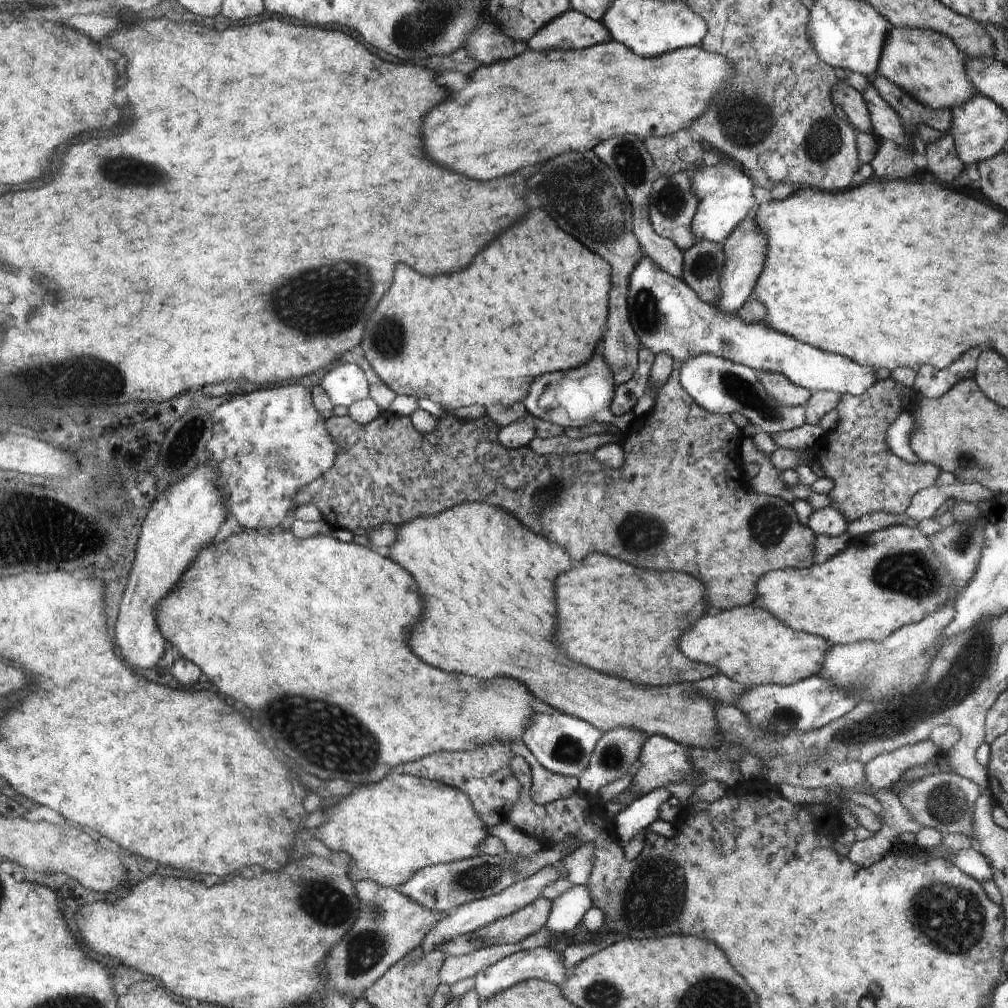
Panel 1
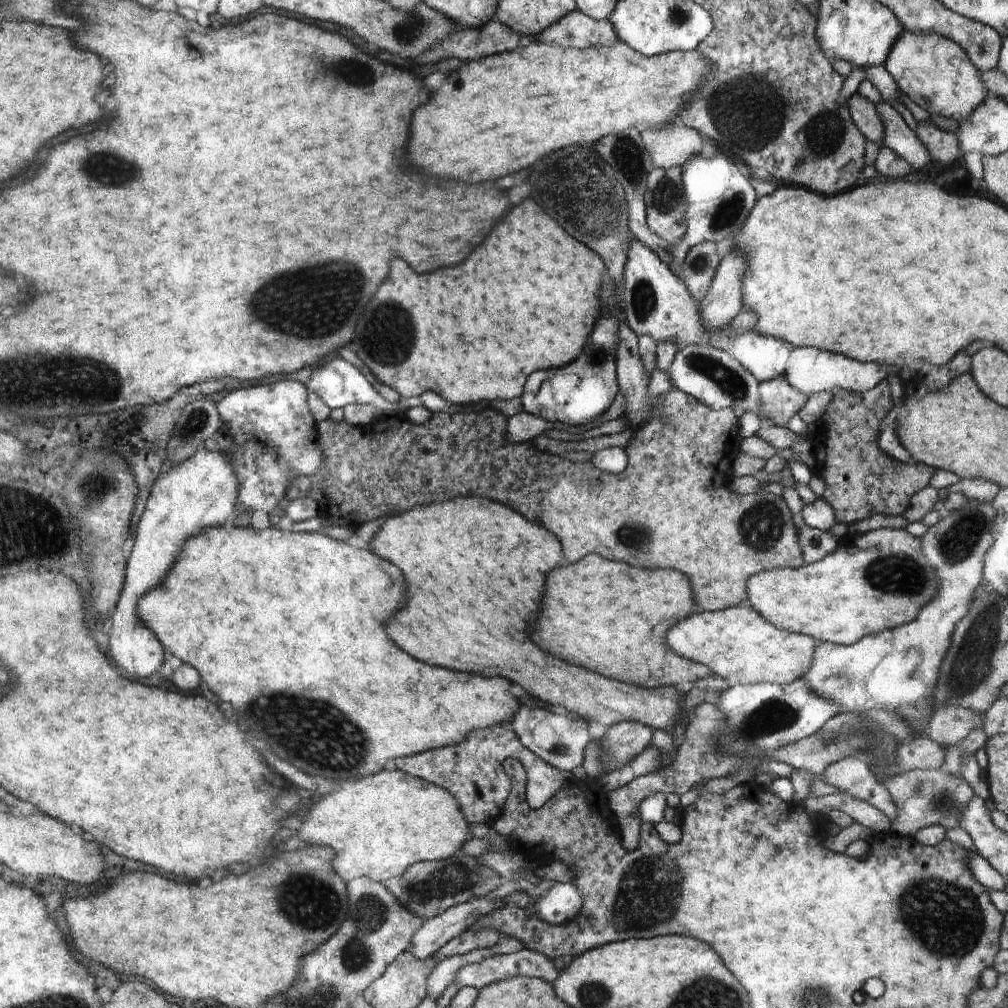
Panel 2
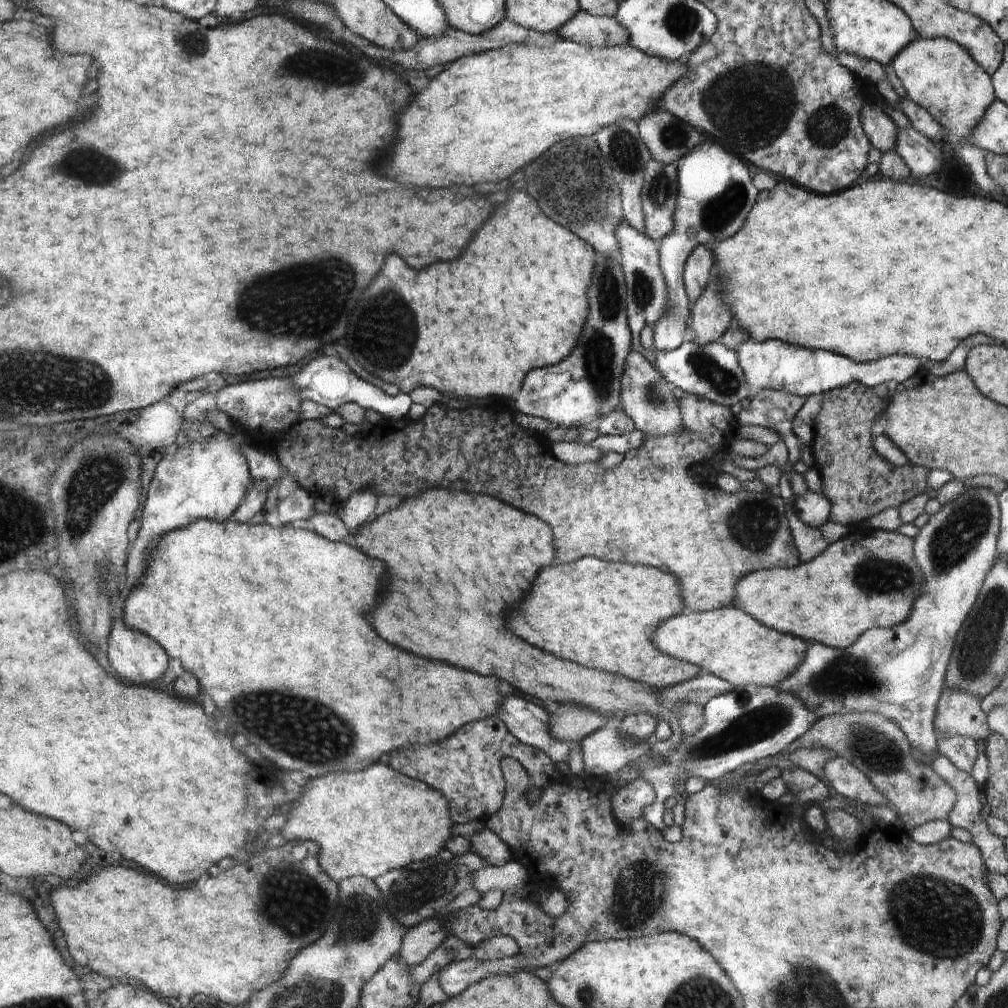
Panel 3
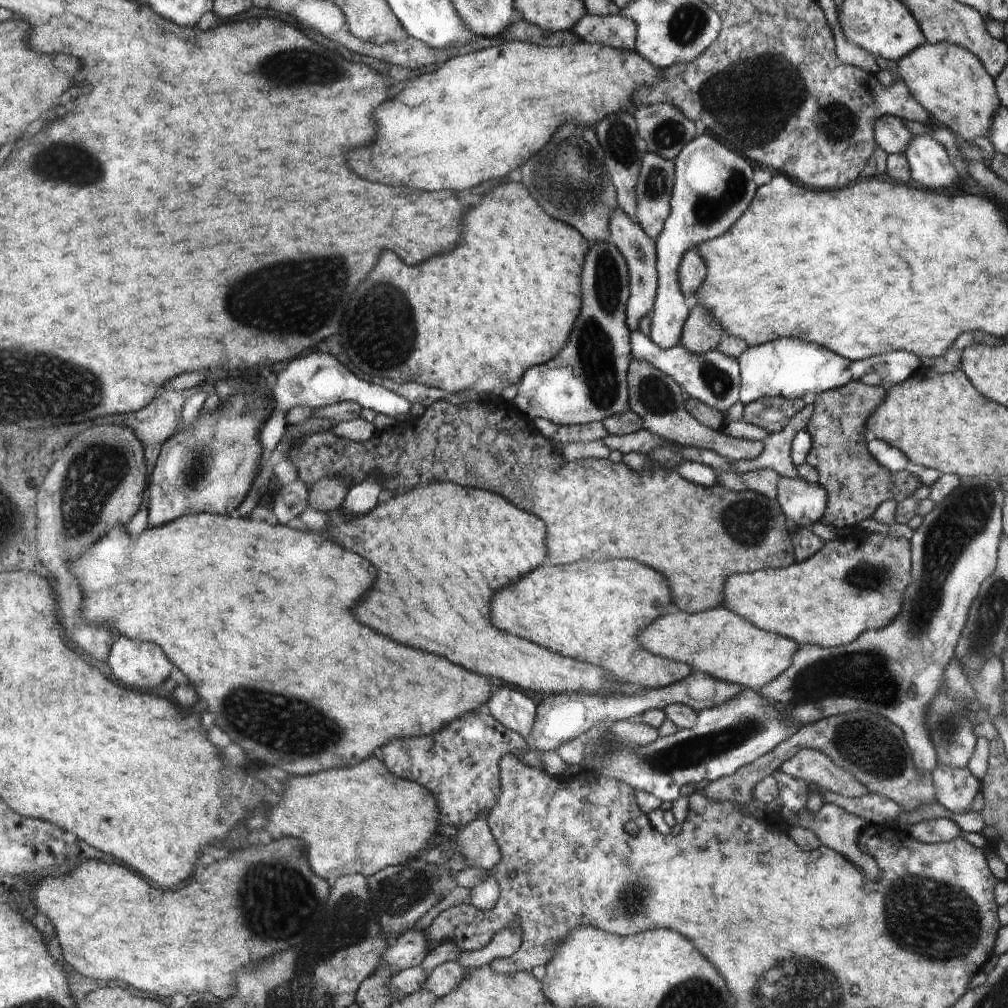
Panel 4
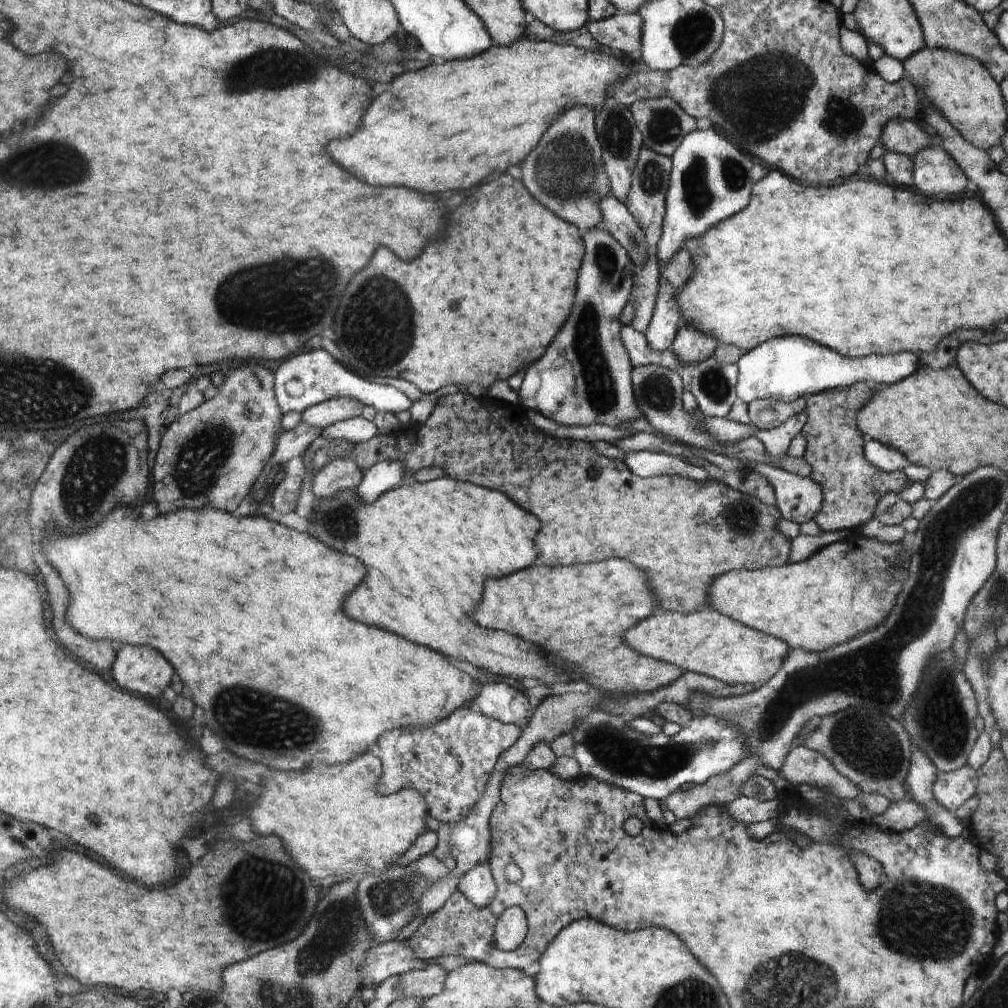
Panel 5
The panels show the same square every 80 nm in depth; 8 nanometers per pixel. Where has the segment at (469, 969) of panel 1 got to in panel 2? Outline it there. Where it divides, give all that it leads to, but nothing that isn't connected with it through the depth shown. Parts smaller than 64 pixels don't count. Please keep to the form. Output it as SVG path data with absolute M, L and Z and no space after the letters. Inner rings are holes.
M474 949L463 955L444 957L428 978L428 994L440 998L443 990L457 979L458 971L463 966L479 963L492 955L492 949Z

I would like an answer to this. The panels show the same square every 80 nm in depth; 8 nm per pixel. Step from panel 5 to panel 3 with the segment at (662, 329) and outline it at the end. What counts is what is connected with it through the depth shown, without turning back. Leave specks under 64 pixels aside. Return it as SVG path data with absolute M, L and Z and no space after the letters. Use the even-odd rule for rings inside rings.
M708 137L677 160L676 165L679 194L674 214L675 231L657 242L661 268L669 286L669 306L663 318L653 326L653 346L665 353L676 350L688 338L692 305L685 291L684 272L689 256L702 244L716 244L736 235L761 194L754 184L750 164L746 164L741 156L722 148L721 142Z

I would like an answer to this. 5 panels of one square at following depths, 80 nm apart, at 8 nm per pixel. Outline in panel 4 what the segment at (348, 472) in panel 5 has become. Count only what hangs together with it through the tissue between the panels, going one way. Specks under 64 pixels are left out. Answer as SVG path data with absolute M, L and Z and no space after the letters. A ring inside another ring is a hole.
M341 477L320 479L309 489L309 506L323 513L340 508L350 486Z

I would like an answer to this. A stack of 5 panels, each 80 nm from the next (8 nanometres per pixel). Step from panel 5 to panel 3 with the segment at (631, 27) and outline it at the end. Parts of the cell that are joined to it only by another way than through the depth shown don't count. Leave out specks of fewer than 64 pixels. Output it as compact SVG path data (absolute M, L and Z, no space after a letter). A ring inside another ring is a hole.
M580 10L568 23L557 30L564 40L587 47L610 47L630 44L626 29L614 17L591 15Z

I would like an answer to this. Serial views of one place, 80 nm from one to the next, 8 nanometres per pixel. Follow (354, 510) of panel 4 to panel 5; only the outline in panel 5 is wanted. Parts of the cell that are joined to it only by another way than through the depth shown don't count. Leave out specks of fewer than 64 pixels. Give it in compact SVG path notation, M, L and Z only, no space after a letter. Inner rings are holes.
M393 461L376 463L364 472L355 493L364 504L372 504L378 496L382 496L390 486L400 486L404 480L404 467Z

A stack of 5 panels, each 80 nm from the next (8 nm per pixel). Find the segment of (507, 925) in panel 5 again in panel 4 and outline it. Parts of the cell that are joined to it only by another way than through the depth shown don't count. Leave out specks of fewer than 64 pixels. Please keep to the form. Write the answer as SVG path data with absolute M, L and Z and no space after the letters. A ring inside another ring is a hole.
M512 918L510 924L500 928L484 948L462 951L456 961L469 969L478 969L488 966L494 959L512 956L521 947L521 942L521 929L517 919Z

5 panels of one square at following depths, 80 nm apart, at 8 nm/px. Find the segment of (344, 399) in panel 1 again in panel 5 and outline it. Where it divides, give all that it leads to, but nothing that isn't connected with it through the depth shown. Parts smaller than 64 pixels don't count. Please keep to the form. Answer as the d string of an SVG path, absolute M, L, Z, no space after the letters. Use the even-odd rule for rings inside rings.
M310 350L284 358L276 364L273 376L276 378L273 388L276 390L277 403L282 414L290 411L302 414L308 407L338 397L350 397L359 400L364 406L372 406L377 411L395 415L408 410L413 403L400 389L357 374L324 350Z

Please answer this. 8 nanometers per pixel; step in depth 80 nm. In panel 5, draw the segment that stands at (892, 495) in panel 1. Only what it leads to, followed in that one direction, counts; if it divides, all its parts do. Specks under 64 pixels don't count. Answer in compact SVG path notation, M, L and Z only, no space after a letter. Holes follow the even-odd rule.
M854 383L850 387L842 387L830 391L819 392L816 395L808 395L808 406L805 408L807 421L802 434L807 440L807 451L803 459L812 467L810 478L822 487L822 508L814 516L814 521L820 530L851 531L860 524L867 523L874 517L877 502L888 493L899 495L912 482L904 471L886 472L877 466L871 465L862 454L862 434L858 428L858 414L871 402L872 390L866 383Z

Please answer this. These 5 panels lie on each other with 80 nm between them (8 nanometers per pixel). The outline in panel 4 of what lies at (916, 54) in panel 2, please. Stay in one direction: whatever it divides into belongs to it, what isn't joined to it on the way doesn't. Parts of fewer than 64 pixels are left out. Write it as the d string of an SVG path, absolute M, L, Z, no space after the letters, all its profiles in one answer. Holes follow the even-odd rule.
M924 43L897 62L900 78L907 84L914 98L929 112L935 125L953 130L970 143L977 136L988 136L1001 100L995 78L988 72L981 60L969 49L950 43Z

